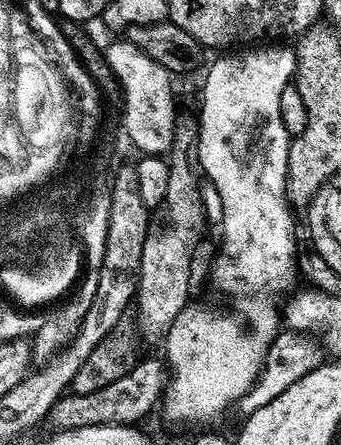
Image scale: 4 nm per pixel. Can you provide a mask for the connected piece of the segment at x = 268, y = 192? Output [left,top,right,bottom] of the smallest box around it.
[162,45,298,423]

